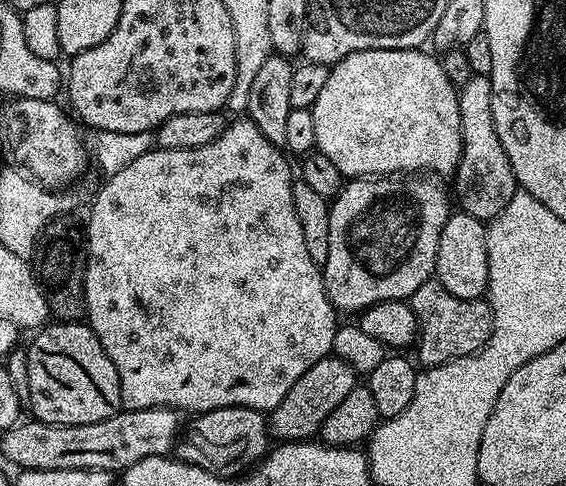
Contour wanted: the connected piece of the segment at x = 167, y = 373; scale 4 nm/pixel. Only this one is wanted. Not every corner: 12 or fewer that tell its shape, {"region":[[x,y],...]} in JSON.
{"region":[[288,156],[110,176],[85,319],[126,410],[270,413],[332,354]]}

